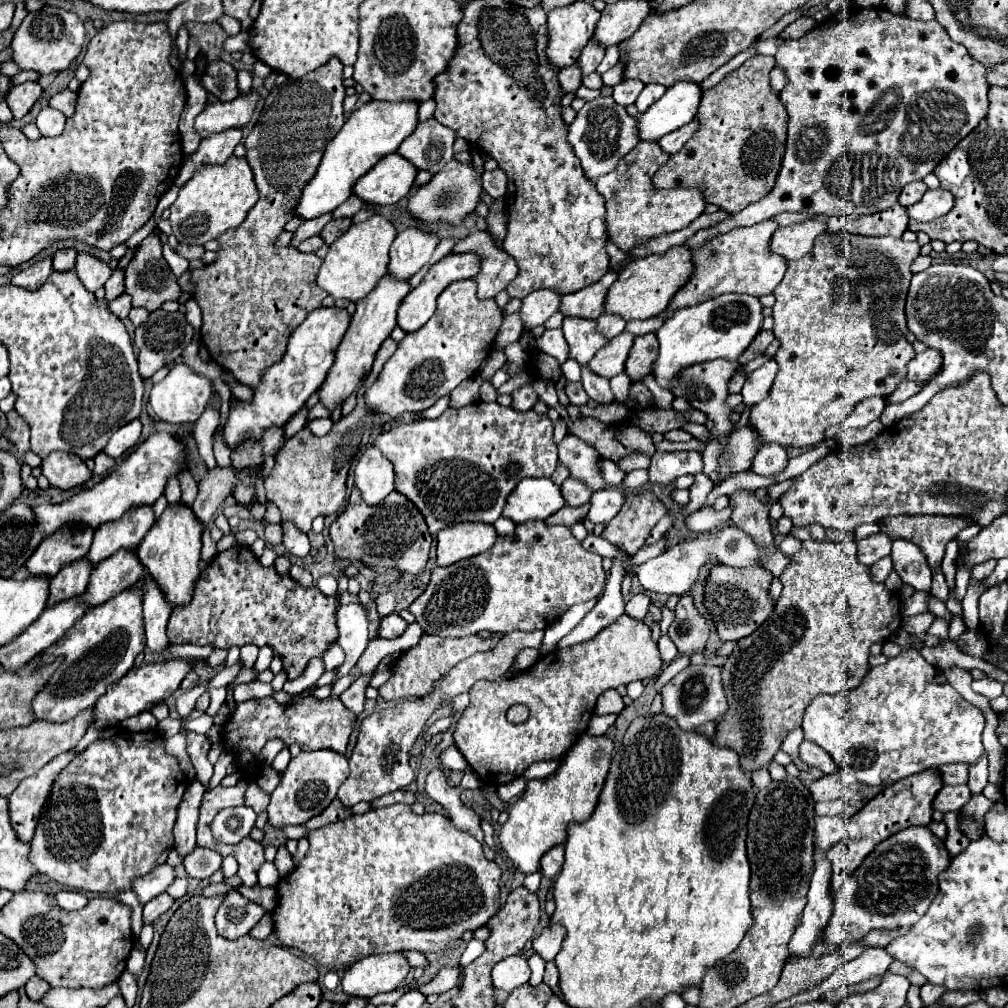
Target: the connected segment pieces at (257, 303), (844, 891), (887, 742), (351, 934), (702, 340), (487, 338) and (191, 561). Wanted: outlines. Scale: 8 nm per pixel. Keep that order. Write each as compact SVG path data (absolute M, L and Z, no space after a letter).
M336 58L328 60L328 62L326 62L324 66L320 66L316 72L310 72L310 74L306 74L306 76L302 76L302 78L288 78L282 86L274 88L274 90L268 94L266 104L264 104L264 108L262 108L262 112L260 112L260 118L258 118L256 126L254 126L252 132L248 134L248 138L244 140L244 146L246 146L246 150L248 150L248 152L246 152L246 160L248 160L248 164L250 164L250 168L252 168L252 172L254 172L254 180L256 180L258 192L260 192L260 200L256 202L256 206L252 208L252 212L248 212L248 216L246 216L244 224L240 224L240 228L232 228L232 230L224 232L224 234L218 238L218 242L222 244L222 248L220 248L220 252L218 252L216 262L210 264L210 266L204 266L204 268L200 268L200 270L192 270L192 282L196 284L196 294L194 294L194 298L196 298L198 306L202 308L202 320L204 320L204 324L202 324L202 328L200 328L200 332L202 332L202 342L204 342L204 346L208 348L212 360L214 360L218 366L222 366L224 370L232 372L242 384L248 384L248 386L258 384L260 374L284 356L284 352L286 352L286 342L288 342L290 334L300 326L300 322L302 322L312 310L320 308L320 306L322 306L322 300L326 298L326 294L322 292L322 288L318 288L318 284L316 284L316 274L318 274L318 270L320 270L322 260L320 260L316 254L302 254L302 252L296 250L296 248L274 248L274 240L276 240L276 236L284 230L284 224L292 218L292 208L298 204L304 186L308 184L308 180L310 180L312 174L316 172L316 168L318 168L318 164L320 164L320 160L322 160L322 152L324 152L326 144L338 134L338 130L340 130L342 124L344 124L344 110L342 110L342 100L344 100L344 96L346 96L346 94L344 94L344 84L342 84L342 62L336 60Z
M908 828L876 846L844 880L834 898L834 912L824 928L824 942L844 946L864 938L870 930L894 930L916 924L938 892L938 874L950 864L944 842L928 828Z
M916 648L902 650L898 656L888 658L886 664L870 668L864 680L840 694L820 694L816 696L802 718L802 730L806 740L824 748L838 768L846 770L862 784L894 784L902 778L918 774L928 768L938 768L942 764L964 762L974 764L982 758L982 730L984 714L980 708L966 702L948 682L940 668L928 664Z
M392 804L392 806L384 806L384 808L372 808L370 812L362 814L362 816L350 816L344 822L336 822L336 824L328 824L322 826L318 830L312 830L308 834L308 842L310 848L304 856L304 860L300 862L300 866L288 874L286 878L280 880L278 886L278 906L274 910L274 926L276 926L276 934L278 940L288 946L288 948L298 948L306 954L310 954L318 964L328 966L328 968L348 968L352 962L364 958L364 956L372 956L372 954L384 954L384 952L400 952L400 950L418 950L418 952L442 952L448 950L458 938L462 938L462 934L466 930L476 930L482 928L500 908L500 874L502 870L498 868L496 862L488 860L482 852L482 844L474 838L468 836L468 832L460 832L456 830L456 826L452 824L452 820L448 820L448 816L442 814L414 814L410 806L406 804Z
M722 294L708 302L680 308L674 314L674 318L666 320L662 328L656 332L660 342L660 354L654 364L656 382L662 388L670 388L672 380L682 368L716 358L738 360L738 356L762 330L762 322L764 322L762 304L758 298L750 294Z
M458 280L438 296L438 308L424 328L406 334L396 354L384 364L374 386L366 390L366 404L380 412L384 420L402 412L422 412L438 398L448 396L460 382L478 374L480 364L490 354L502 324L502 312L494 300L476 298L474 280Z
M184 504L168 506L166 512L160 516L160 520L154 524L154 528L146 534L146 538L136 550L138 560L142 562L144 568L148 568L150 576L156 580L164 596L168 596L168 602L172 604L172 608L180 604L188 604L188 600L192 598L196 580L200 576L200 568L198 568L200 548L202 548L200 536L202 536L200 522L196 520L196 516L192 516L188 506Z

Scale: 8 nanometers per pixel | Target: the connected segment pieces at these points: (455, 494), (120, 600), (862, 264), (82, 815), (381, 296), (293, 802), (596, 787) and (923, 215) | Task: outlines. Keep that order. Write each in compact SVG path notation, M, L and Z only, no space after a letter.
M476 402L464 408L448 408L436 420L420 420L414 424L400 424L388 432L378 434L374 446L394 464L396 490L410 498L422 512L428 530L436 536L442 528L458 522L486 522L494 524L506 504L508 494L526 476L552 476L558 462L558 446L552 440L554 426L550 418L534 410L516 412L498 402Z
M130 588L120 592L118 596L110 598L108 602L88 610L82 620L78 620L48 652L40 654L38 666L52 664L58 656L64 658L64 662L56 668L54 676L50 676L48 684L40 688L38 696L32 700L32 714L36 720L48 720L48 722L66 722L80 714L84 708L90 708L96 704L96 700L106 692L106 688L114 682L118 682L134 664L134 658L144 650L144 620L142 620L142 590Z
M822 232L816 238L816 244L814 244L812 251L808 252L808 256L786 264L786 274L784 274L782 282L772 292L776 296L774 314L772 314L772 318L774 318L772 332L780 340L780 348L774 356L774 360L778 362L778 374L776 374L776 380L772 384L768 398L764 398L762 402L752 406L750 422L748 422L762 436L762 444L776 442L780 446L798 446L798 448L818 444L824 440L824 430L828 426L834 426L834 424L844 424L844 420L850 416L852 408L858 402L862 402L870 396L888 398L906 380L906 364L914 358L914 350L912 350L912 344L906 340L908 326L906 326L906 316L904 316L904 302L906 302L910 278L912 278L910 266L918 256L920 256L920 244L918 242L904 242L904 240L892 238L892 236L874 238L874 236L860 236L860 234L850 234L850 232L842 232L842 234L834 236L830 232Z
M118 732L112 740L96 740L80 752L58 776L48 802L40 814L32 838L30 862L50 880L78 890L118 894L132 888L132 882L152 868L166 862L174 848L172 828L176 808L186 792L186 774L180 772L178 760L166 752L164 738L158 732Z
M384 276L378 282L378 286L372 290L372 294L368 294L368 300L360 300L356 304L356 312L350 320L348 332L344 334L344 338L336 350L334 364L332 364L324 384L318 388L318 400L326 410L334 412L336 408L342 408L344 400L356 390L360 380L370 372L380 344L396 328L396 310L408 292L410 292L408 282L400 282L400 280L392 280L390 276Z
M334 750L300 752L280 774L280 784L272 792L268 804L268 822L274 828L284 828L290 824L304 824L310 818L322 814L322 810L336 798L336 790L344 784L348 774L350 770L344 754L338 754Z
M580 736L576 744L566 752L558 770L542 780L530 780L524 794L508 806L508 820L500 830L500 842L506 856L524 874L538 870L540 858L554 846L566 842L566 828L570 822L586 822L598 804L598 796L604 788L610 760L612 740L606 736Z
M936 188L936 190L926 190L922 200L908 208L908 214L918 222L930 222L938 216L944 216L948 210L952 210L952 206L954 206L954 196L942 188Z

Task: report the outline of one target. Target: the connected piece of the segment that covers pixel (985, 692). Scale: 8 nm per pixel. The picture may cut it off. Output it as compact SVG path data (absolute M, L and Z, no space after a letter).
M992 678L974 680L974 682L972 682L972 688L974 688L974 692L978 692L978 694L990 698L990 700L1002 694L1002 682L996 682L996 680L992 680Z

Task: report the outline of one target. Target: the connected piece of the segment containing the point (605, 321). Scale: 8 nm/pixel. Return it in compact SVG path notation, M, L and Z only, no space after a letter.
M602 314L596 322L598 322L598 330L604 332L608 338L614 338L626 326L626 320L620 320L620 316L612 316L612 314Z

